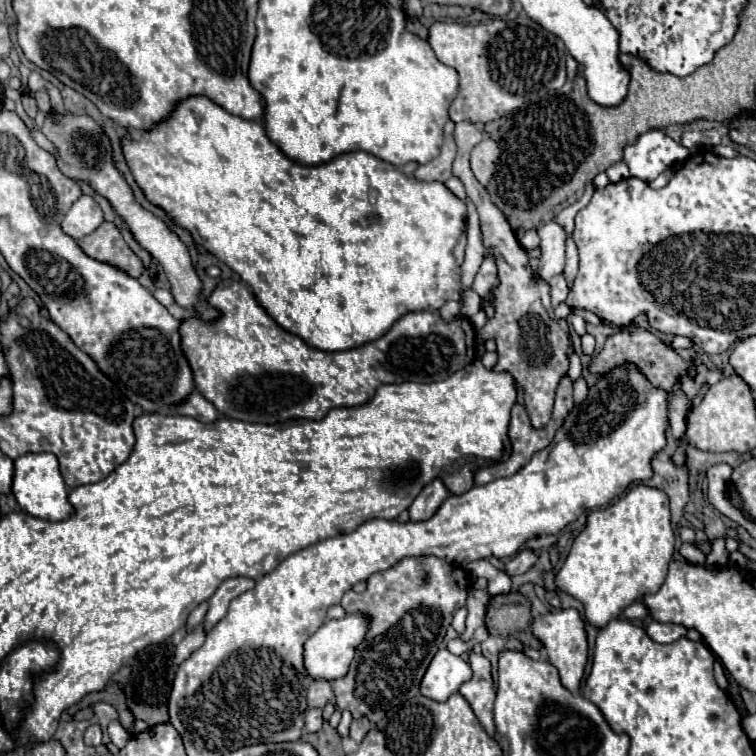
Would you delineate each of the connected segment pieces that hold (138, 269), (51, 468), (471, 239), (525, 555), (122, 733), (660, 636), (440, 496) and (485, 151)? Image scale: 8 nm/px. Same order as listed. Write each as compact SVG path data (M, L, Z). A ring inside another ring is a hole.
M102 223L96 231L76 241L80 249L102 263L108 263L130 277L140 277L144 271L142 261L132 253L132 249L124 243L118 227L114 223Z
M24 453L14 459L14 477L12 477L12 493L22 507L22 511L48 519L48 521L62 521L72 515L68 503L68 489L62 481L58 459L54 453Z
M468 199L468 225L466 225L466 255L462 263L462 287L468 289L474 281L474 275L484 261L484 245L480 235L480 221L474 205Z
M520 549L508 563L506 563L506 573L510 577L514 575L524 575L536 561L540 559L540 553L536 549Z
M112 721L112 723L110 723L108 733L112 735L112 743L114 743L118 749L122 749L122 747L126 745L126 741L130 739L130 735L126 733L126 729L124 729L118 721Z
M652 621L646 627L646 633L652 641L656 643L674 643L676 639L686 635L686 629L682 625L672 625L672 623L656 623Z
M434 479L432 483L428 483L422 493L414 499L414 503L410 505L410 519L412 521L424 521L424 519L430 519L436 509L440 507L440 503L448 497L448 489L444 485L442 479Z
M484 137L472 151L470 155L470 169L474 173L474 177L482 183L482 185L488 185L492 173L494 173L494 167L496 167L496 161L498 161L498 145Z

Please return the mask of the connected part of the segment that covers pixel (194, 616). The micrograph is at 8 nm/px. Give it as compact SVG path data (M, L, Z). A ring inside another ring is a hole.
M202 601L202 603L200 603L200 605L190 613L190 617L188 617L188 629L196 627L196 625L204 619L206 611L208 611L208 603L206 603L206 601Z

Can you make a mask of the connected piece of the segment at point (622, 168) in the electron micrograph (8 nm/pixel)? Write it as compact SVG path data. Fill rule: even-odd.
M620 161L620 163L616 163L616 165L612 165L612 167L608 167L606 169L606 173L608 173L608 177L610 177L610 181L614 183L614 181L620 181L620 179L626 179L630 173L628 173L628 167Z

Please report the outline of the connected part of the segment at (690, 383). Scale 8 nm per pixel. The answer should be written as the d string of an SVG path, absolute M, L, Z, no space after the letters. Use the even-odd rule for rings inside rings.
M636 327L636 329L622 329L618 333L612 333L608 339L606 339L606 345L604 349L592 357L588 369L596 375L604 375L616 367L622 367L626 363L632 363L638 367L638 371L658 389L666 391L668 395L674 395L674 385L678 385L682 389L682 393L692 401L696 399L698 391L704 387L704 385L714 385L723 378L722 373L718 369L708 369L704 363L696 363L696 375L690 377L690 367L692 367L692 361L680 357L668 343L664 343L660 337L656 337L652 331L648 329L642 329L642 327Z

